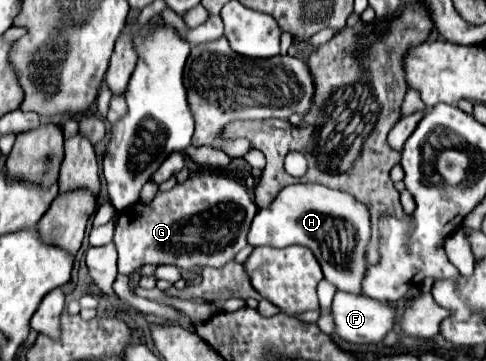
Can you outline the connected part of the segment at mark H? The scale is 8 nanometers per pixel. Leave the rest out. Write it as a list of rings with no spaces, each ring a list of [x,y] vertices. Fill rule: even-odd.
[[[291,184],[285,186],[267,208],[257,210],[247,240],[251,246],[307,246],[323,266],[323,274],[331,284],[343,292],[361,294],[359,282],[367,268],[365,246],[369,236],[369,212],[351,194],[321,184]]]

